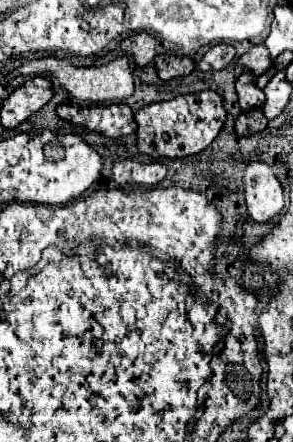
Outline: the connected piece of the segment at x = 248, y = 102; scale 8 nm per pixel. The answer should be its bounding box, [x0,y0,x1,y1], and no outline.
[235,73,265,111]

